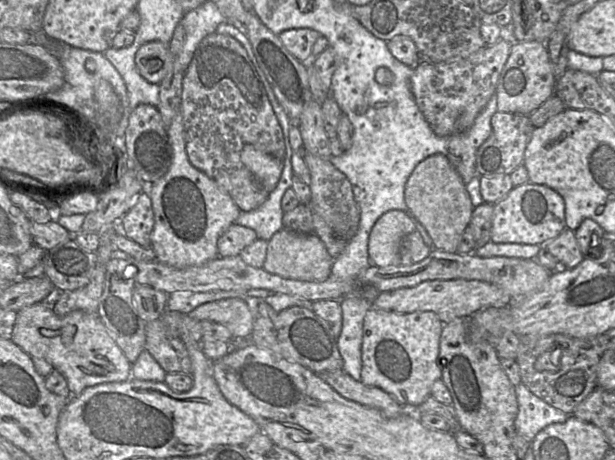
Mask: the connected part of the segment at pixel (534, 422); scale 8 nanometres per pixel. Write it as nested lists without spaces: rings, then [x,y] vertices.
[[[522,382],[515,386],[515,393],[518,402],[515,429],[530,443],[546,426],[563,423],[569,417],[534,395]]]

